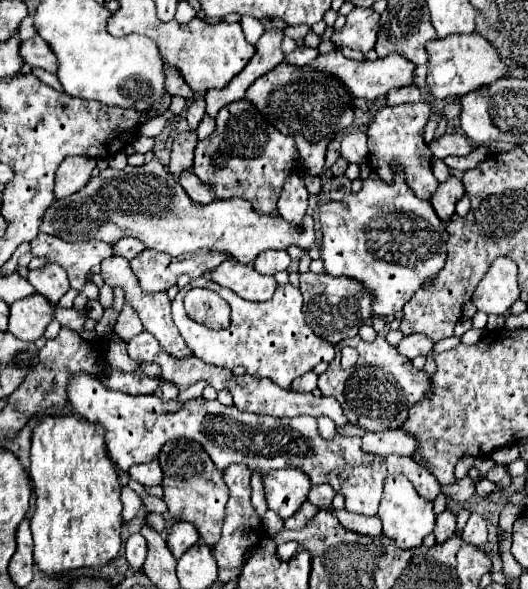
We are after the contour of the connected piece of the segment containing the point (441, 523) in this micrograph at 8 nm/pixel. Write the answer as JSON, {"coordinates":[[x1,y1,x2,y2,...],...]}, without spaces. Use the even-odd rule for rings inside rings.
{"coordinates":[[449,510,441,512,441,514,437,516,437,522,435,522,435,530,433,530,433,534,435,534,435,540,437,540,439,544,445,542,447,538,451,538,451,536,455,534,455,514,449,512]]}

